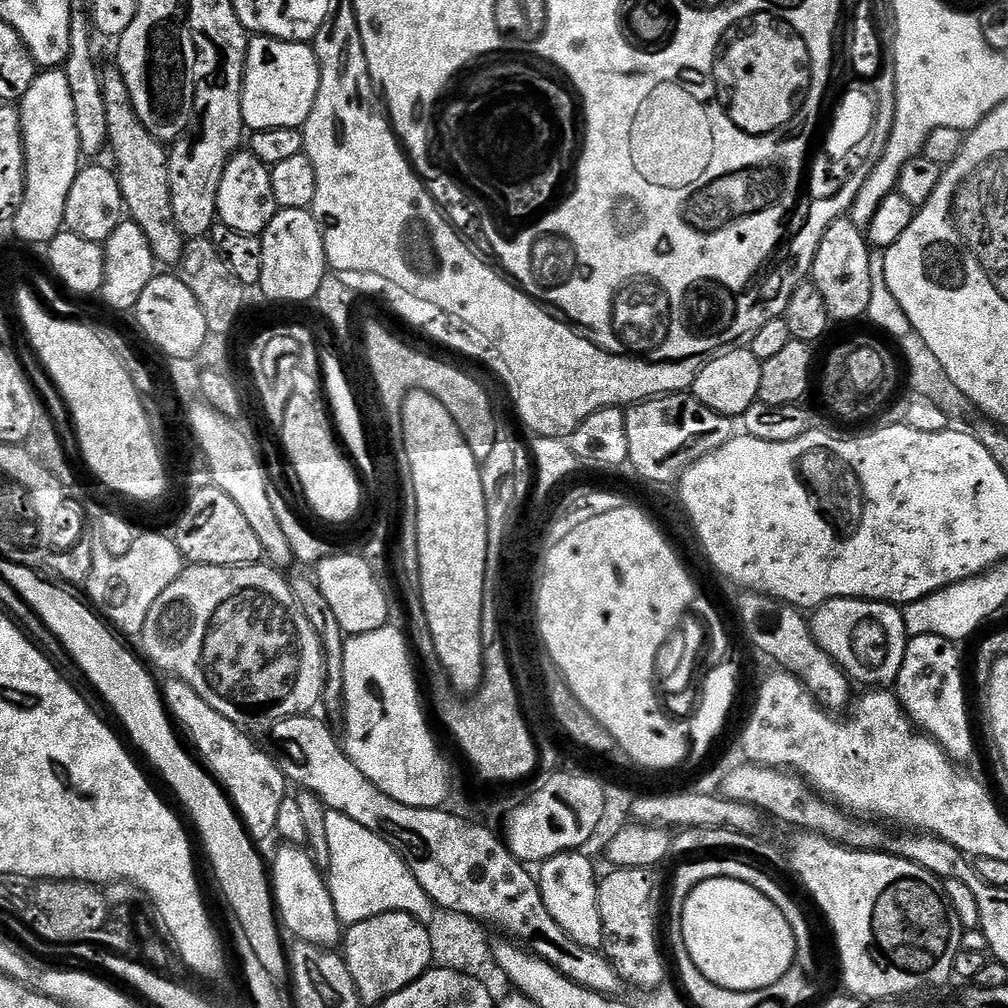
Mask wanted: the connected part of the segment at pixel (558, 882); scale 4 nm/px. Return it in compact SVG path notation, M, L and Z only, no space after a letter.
M583 851L563 852L554 858L543 861L539 865L538 879L542 902L546 902L546 910L550 910L550 918L566 930L566 934L578 946L595 948L604 947L602 934L602 914L598 910L598 890L600 880L596 876L596 868L584 857Z

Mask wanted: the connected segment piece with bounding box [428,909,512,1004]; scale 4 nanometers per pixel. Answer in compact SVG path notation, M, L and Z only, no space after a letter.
M437 909L428 922L431 934L431 950L435 967L453 969L455 973L466 974L482 982L490 996L497 1004L511 995L510 980L495 960L491 939L488 940L487 929L479 921L458 911Z

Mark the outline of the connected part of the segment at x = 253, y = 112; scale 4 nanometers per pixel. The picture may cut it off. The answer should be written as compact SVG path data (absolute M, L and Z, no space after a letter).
M253 35L248 41L248 57L244 63L244 89L242 90L242 118L245 129L257 132L258 130L274 130L275 128L303 129L310 118L310 110L314 110L314 102L318 98L318 86L320 85L320 64L316 60L316 50L311 43L297 42L295 40L275 40L273 36Z

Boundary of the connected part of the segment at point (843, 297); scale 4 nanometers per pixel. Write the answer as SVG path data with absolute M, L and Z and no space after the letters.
M841 218L833 222L822 236L810 273L811 283L815 284L826 304L832 322L856 320L867 317L870 306L870 262L873 249L868 237L851 218Z

